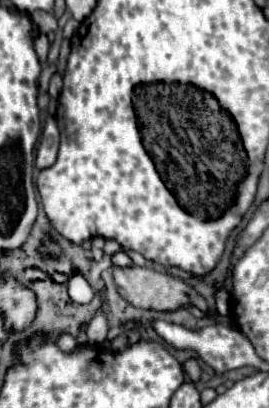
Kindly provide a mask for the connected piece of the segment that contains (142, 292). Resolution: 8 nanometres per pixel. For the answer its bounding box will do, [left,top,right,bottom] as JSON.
[112,266,192,312]

